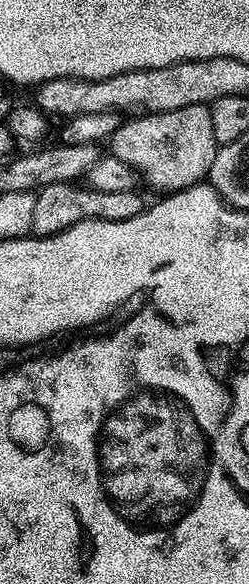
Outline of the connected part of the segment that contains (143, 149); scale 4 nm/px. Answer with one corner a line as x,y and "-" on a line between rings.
185,105
185,109
173,109
169,113
153,113
152,115
136,115
120,122
118,129
109,140
110,154
116,155
121,161
139,172
159,190
159,193
183,191
186,187
204,182
211,174
213,157
217,144
213,137
213,117
210,106

